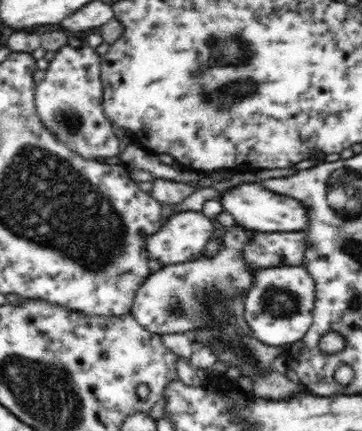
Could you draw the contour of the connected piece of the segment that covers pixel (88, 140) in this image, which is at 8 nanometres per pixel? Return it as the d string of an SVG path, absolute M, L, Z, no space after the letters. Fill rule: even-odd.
M83 40L81 42L80 48L74 43L61 47L49 62L45 79L36 85L35 108L45 128L72 152L85 159L116 162L121 153L121 143L113 131L116 127L103 111L102 57Z

